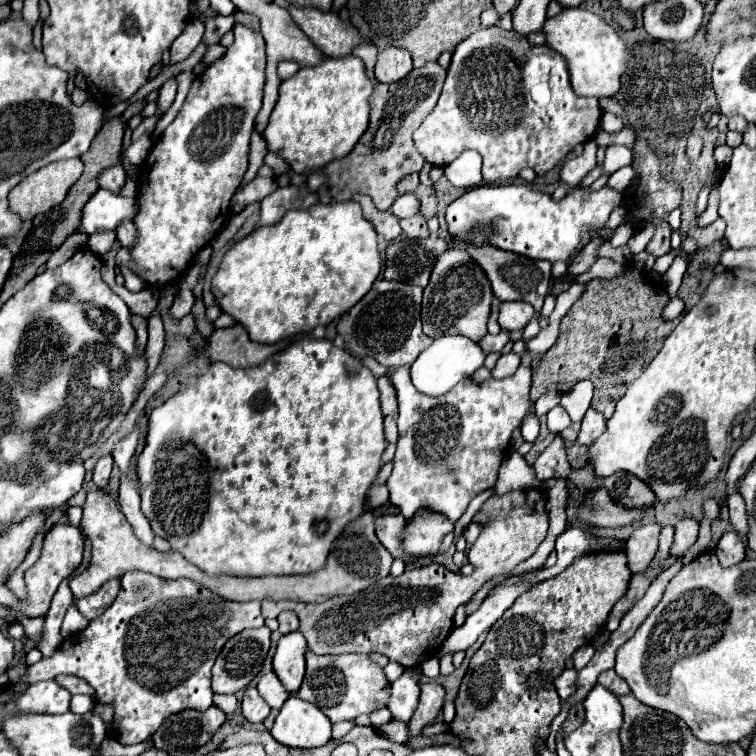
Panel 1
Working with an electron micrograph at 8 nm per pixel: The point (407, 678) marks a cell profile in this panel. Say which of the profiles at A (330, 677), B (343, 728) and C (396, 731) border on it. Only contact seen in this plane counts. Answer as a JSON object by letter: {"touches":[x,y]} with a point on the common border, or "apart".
{"A":{"touches":[390,695]},"B":"apart","C":{"touches":[400,721]}}

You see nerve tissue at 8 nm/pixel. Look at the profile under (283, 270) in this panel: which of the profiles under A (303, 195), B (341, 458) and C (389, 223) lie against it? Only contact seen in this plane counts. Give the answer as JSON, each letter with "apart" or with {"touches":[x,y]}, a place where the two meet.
{"A":{"touches":[284,215]},"B":{"touches":[301,335]},"C":{"touches":[367,219]}}

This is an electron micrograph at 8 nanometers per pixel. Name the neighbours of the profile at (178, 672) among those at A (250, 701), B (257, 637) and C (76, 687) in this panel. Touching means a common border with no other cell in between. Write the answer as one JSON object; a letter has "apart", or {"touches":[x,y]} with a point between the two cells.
{"A":"apart","B":{"touches":[222,648]},"C":{"touches":[81,678]}}

